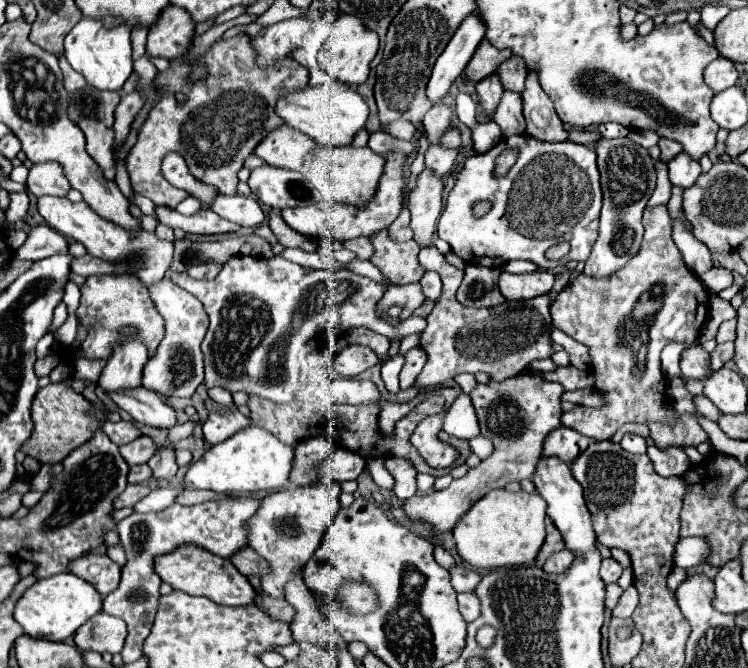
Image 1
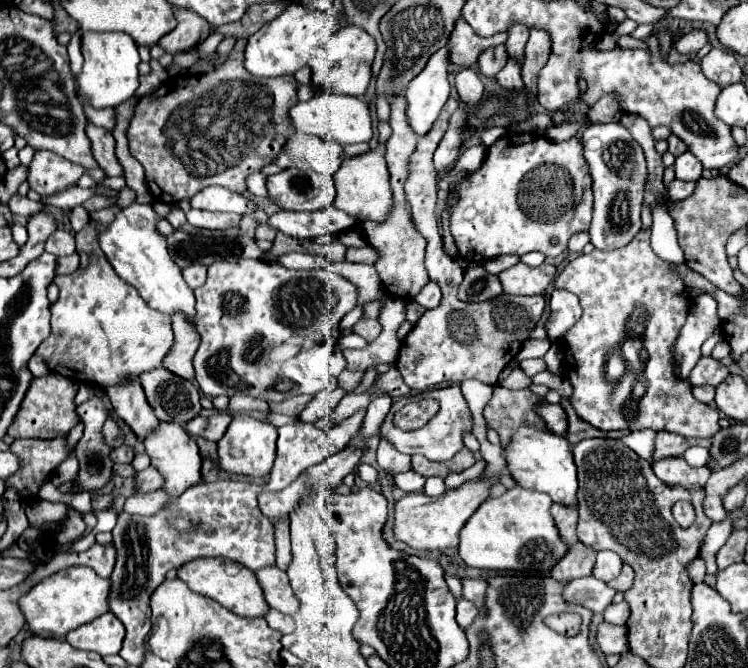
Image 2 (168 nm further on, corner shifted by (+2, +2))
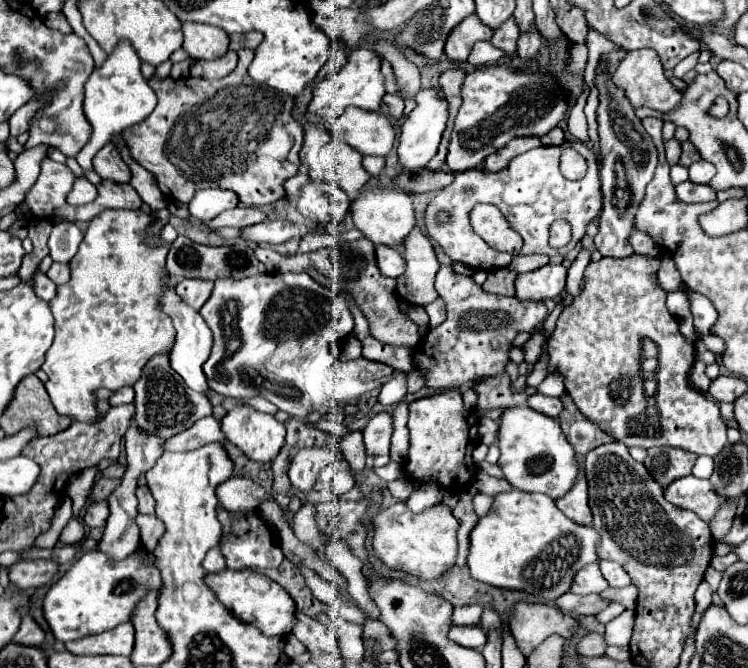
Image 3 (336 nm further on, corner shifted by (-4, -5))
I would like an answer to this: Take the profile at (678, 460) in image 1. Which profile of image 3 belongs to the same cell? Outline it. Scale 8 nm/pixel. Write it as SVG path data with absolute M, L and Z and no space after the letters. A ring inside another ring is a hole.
M693 475L675 479L673 483L669 483L669 487L665 489L665 499L681 509L695 511L707 523L713 519L713 515L721 503L711 481L699 479Z

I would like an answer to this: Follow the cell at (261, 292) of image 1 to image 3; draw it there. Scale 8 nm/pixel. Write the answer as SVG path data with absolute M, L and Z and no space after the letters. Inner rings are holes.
M263 273L245 279L223 277L215 281L211 297L199 311L215 339L203 373L209 389L223 397L237 397L241 401L265 397L277 409L293 417L305 417L311 411L311 395L305 383L309 359L323 345L347 337L353 331L353 315L341 295L329 295L329 289L311 277L291 275L307 273Z

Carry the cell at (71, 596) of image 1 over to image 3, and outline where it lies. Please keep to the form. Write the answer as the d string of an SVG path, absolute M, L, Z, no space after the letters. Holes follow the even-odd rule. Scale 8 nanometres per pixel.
M97 549L83 553L73 567L47 591L43 599L43 617L57 641L73 641L87 635L103 633L119 623L129 621L133 605L149 591L159 589L161 577L151 557L151 567L141 565L137 555L121 563L111 563Z

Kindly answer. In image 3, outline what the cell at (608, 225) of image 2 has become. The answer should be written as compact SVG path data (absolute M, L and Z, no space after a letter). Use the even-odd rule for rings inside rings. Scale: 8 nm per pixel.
M607 67L601 69L597 79L599 89L599 107L597 107L597 123L599 123L599 181L603 193L603 209L599 215L599 233L595 235L595 249L603 257L625 257L633 255L633 247L629 243L629 235L635 231L635 213L645 197L645 187L653 179L653 171L657 167L657 149L641 125L641 119L635 117L633 107L625 101L621 89L611 83L607 75Z

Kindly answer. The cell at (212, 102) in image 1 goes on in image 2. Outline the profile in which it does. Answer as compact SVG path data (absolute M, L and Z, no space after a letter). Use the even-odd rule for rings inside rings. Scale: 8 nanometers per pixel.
M237 40L235 42L235 48L233 52L229 54L227 62L223 66L219 66L215 72L211 74L203 74L203 76L191 76L191 74L181 74L181 76L175 76L171 78L167 84L161 84L153 94L149 96L143 96L137 100L135 104L135 112L133 112L133 118L129 120L129 128L127 128L127 140L129 140L129 152L135 160L141 162L141 166L145 168L145 180L147 180L147 186L153 194L155 200L159 202L167 202L167 204L177 204L185 198L191 198L193 194L197 194L199 190L203 190L205 186L211 186L211 184L219 184L219 186L225 186L237 194L243 194L247 192L247 176L251 172L259 172L263 166L267 164L273 164L273 160L277 158L277 154L281 152L283 144L287 142L287 138L295 132L293 128L293 122L291 122L291 116L289 116L289 110L291 106L295 106L297 102L297 84L293 80L293 76L279 76L279 78L255 78L251 76L245 66L243 66L243 40Z

